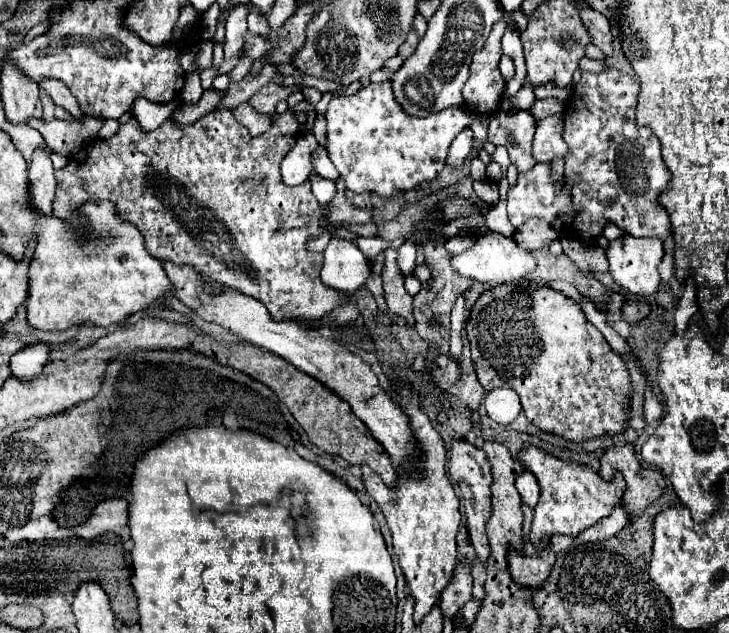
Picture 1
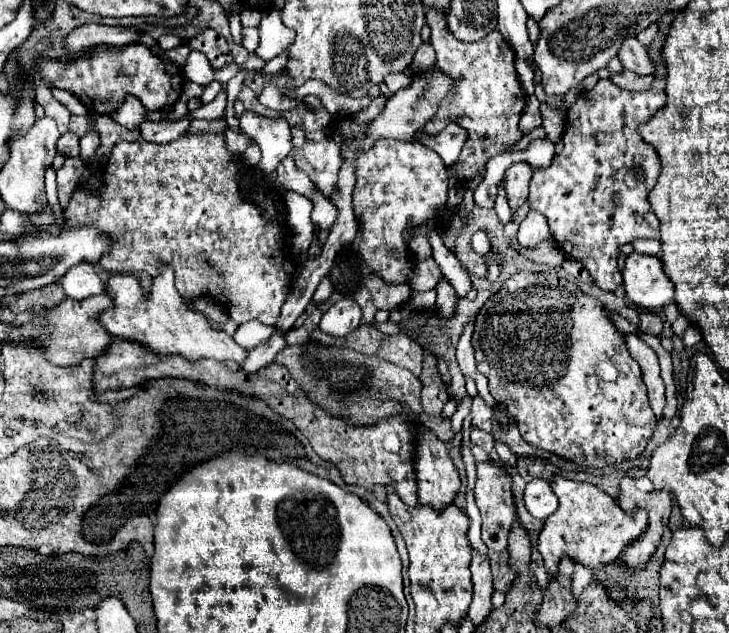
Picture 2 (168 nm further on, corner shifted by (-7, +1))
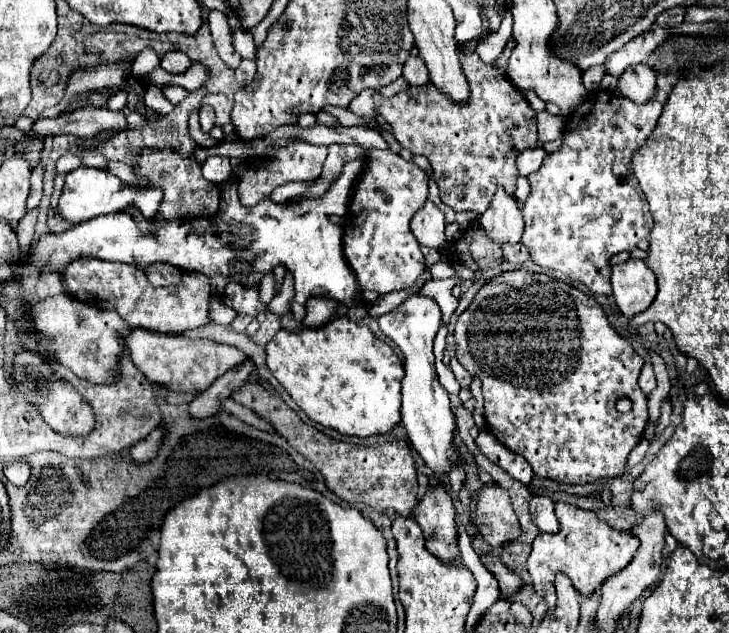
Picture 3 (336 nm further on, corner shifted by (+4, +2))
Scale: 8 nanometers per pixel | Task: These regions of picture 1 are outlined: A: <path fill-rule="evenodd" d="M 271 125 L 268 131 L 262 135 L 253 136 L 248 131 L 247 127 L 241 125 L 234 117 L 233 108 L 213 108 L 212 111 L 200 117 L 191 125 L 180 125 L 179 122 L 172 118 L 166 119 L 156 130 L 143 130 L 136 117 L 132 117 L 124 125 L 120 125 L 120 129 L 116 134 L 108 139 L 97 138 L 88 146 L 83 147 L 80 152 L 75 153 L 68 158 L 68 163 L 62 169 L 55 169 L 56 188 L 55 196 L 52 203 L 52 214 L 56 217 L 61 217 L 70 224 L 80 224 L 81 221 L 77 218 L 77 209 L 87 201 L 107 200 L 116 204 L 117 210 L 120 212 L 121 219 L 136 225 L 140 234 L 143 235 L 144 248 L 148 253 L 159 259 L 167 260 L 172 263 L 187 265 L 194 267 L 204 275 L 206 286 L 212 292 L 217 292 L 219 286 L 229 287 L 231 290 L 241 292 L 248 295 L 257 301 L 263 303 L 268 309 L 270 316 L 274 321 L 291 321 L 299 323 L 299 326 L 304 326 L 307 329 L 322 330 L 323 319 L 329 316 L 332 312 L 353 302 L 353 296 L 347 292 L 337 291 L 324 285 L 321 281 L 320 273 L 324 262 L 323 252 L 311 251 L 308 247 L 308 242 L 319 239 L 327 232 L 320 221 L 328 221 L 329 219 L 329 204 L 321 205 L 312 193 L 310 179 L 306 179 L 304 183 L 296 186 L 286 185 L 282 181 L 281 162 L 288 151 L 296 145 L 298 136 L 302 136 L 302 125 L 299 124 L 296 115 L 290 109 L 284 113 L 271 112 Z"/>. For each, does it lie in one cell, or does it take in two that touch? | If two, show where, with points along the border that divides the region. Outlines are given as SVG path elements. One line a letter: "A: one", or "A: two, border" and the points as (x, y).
A: one

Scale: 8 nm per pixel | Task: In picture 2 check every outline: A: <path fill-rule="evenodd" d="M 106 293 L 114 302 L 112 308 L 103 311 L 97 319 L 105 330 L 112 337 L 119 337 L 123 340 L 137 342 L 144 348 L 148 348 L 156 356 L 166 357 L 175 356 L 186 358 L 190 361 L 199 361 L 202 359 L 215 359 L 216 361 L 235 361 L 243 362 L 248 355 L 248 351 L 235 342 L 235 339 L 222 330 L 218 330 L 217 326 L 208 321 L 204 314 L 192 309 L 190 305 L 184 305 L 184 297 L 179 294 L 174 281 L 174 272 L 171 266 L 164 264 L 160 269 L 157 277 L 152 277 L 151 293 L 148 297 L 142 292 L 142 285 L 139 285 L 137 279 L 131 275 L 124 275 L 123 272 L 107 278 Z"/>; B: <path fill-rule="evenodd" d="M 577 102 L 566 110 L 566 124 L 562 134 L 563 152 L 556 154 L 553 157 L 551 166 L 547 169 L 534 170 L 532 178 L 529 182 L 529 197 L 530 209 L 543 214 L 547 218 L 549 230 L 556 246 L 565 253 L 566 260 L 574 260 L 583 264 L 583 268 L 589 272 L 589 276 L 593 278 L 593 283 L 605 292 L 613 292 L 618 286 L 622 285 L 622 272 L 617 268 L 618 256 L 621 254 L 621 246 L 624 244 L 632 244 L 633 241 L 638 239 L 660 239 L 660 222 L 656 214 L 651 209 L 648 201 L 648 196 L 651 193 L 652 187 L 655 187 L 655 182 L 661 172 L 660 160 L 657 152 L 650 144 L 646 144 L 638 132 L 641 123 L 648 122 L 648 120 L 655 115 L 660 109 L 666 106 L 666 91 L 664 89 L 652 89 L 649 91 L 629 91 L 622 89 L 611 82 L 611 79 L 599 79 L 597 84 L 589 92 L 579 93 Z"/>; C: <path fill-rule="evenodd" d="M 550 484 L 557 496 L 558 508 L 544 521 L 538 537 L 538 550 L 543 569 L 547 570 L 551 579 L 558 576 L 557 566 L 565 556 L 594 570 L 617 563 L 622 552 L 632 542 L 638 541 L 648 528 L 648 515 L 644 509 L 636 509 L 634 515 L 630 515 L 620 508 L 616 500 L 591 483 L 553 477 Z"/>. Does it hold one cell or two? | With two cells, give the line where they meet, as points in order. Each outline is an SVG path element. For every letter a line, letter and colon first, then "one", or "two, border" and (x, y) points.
A: one
B: one
C: one

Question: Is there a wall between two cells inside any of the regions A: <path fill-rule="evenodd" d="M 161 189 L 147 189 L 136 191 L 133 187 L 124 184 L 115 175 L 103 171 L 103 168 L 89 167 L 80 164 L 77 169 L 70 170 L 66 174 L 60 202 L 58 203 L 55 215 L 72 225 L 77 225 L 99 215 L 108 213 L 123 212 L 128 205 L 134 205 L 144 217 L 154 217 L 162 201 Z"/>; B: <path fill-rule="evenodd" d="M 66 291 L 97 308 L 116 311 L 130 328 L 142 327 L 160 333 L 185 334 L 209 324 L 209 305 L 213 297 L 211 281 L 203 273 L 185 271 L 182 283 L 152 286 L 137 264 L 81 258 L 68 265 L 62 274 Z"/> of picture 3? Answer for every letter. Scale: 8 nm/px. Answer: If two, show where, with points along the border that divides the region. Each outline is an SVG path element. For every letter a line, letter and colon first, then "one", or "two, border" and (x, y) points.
A: one
B: one

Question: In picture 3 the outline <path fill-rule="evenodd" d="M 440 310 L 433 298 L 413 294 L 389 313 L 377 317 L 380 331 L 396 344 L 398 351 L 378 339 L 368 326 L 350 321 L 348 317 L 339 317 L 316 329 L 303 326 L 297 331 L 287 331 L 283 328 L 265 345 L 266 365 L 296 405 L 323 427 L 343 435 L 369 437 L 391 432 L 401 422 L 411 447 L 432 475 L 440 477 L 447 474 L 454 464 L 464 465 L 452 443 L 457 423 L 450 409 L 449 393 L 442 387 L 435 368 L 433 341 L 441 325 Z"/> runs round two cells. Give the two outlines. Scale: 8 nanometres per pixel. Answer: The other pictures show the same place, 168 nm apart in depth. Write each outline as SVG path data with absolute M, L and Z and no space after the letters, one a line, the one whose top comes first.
M413 294L389 313L377 317L380 331L396 344L398 353L403 360L405 374L401 382L401 424L407 432L407 439L411 442L411 447L420 455L425 465L431 470L432 475L437 477L447 474L454 464L464 465L459 456L459 451L452 443L453 430L457 423L455 422L455 415L450 409L449 393L442 387L435 368L433 341L441 325L440 310L433 298Z
M339 317L316 329L303 326L297 331L287 331L283 328L265 348L266 365L274 378L296 405L319 425L343 435L369 437L391 432L401 422L401 382L405 374L402 357L361 322Z

